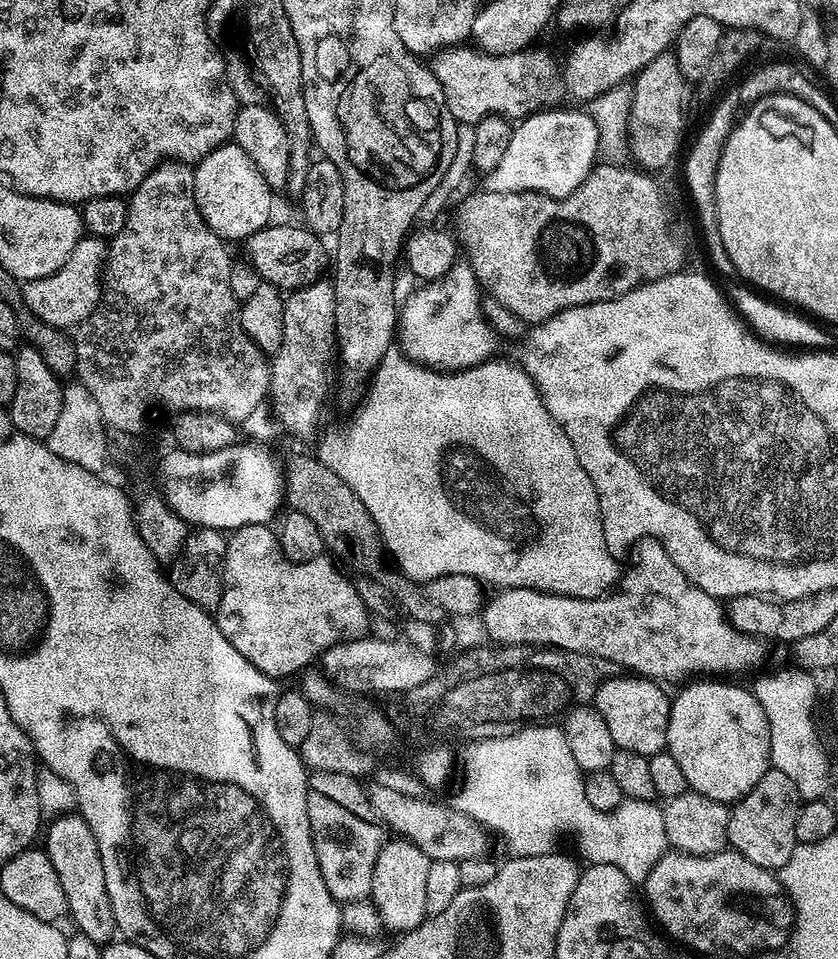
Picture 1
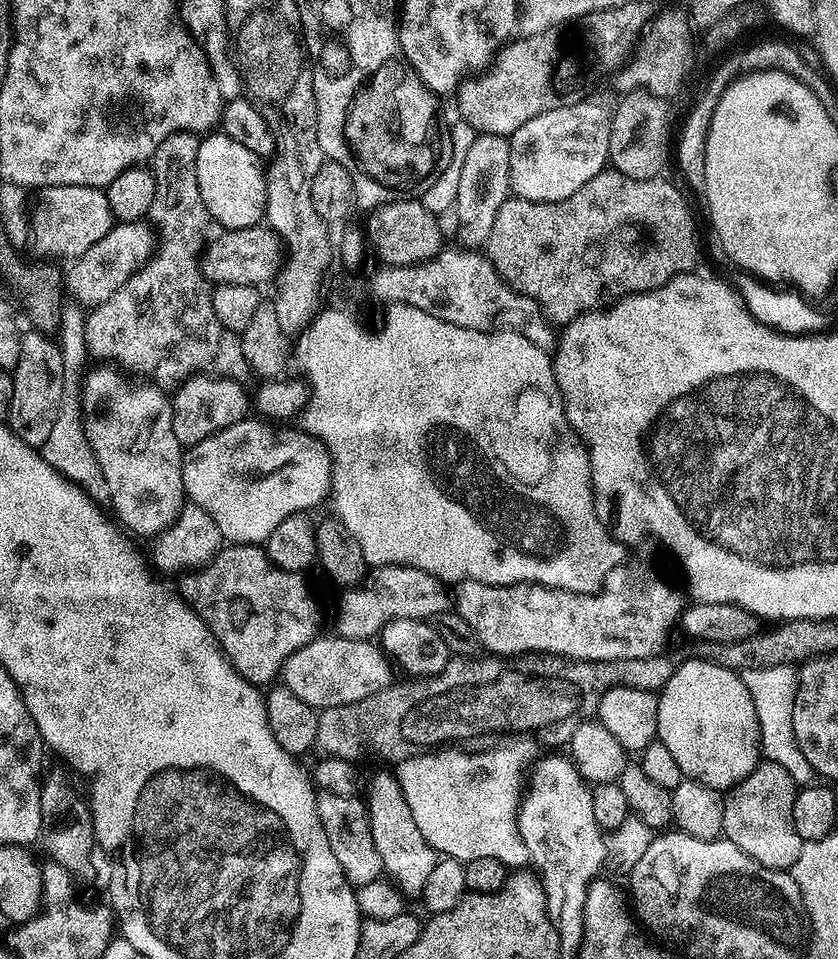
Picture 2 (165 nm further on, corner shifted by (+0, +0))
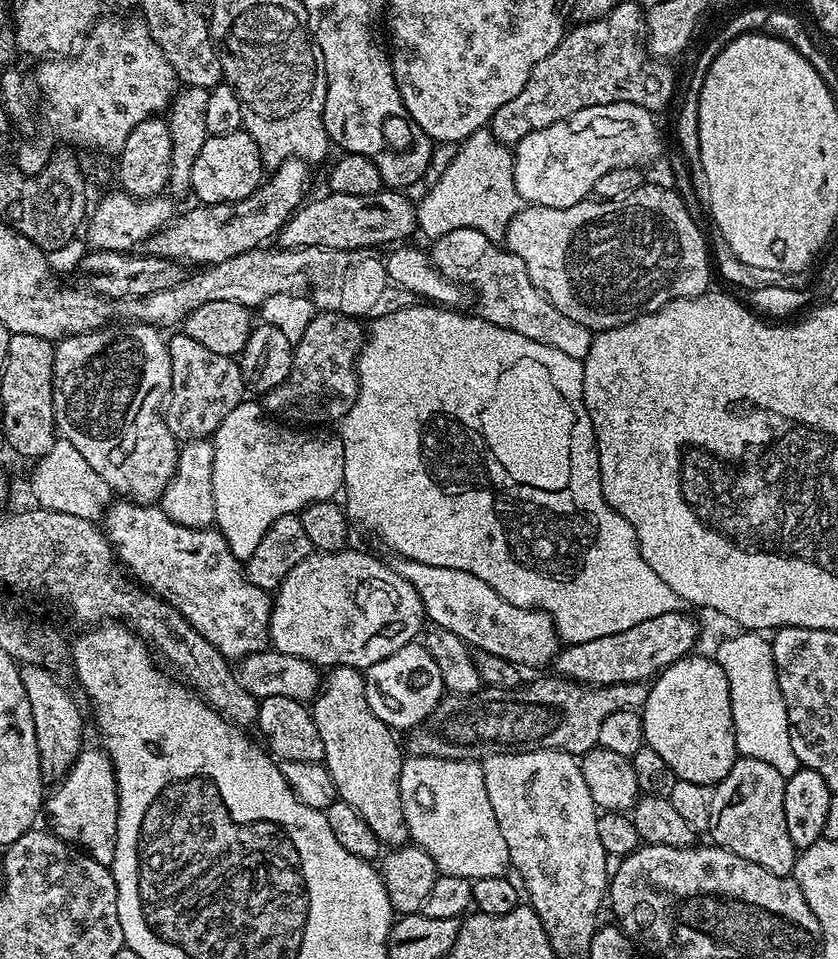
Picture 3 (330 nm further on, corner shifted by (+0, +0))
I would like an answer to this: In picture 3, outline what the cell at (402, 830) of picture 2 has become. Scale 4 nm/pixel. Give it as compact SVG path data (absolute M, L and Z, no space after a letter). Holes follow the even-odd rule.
M333 667L327 673L318 695L311 701L310 711L314 718L314 726L318 726L318 734L322 734L324 747L323 765L327 768L333 780L335 795L345 800L362 818L366 818L366 826L374 830L381 845L389 849L399 848L409 843L408 827L404 821L402 810L402 794L400 793L400 771L405 762L402 755L402 744L396 741L397 733L388 725L383 724L370 710L370 702L366 702L366 686L364 677L355 668Z

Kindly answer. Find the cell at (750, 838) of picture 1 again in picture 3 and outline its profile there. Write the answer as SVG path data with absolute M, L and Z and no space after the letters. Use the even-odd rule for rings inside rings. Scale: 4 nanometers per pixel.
M737 758L730 774L726 774L726 778L722 778L720 783L712 788L707 835L712 836L711 843L715 847L730 850L738 858L746 858L746 862L754 862L762 866L762 870L770 870L770 874L791 877L796 867L798 850L794 842L790 842L790 830L786 830L785 779L785 776L778 774L778 770L774 770L774 766L768 765L767 762L758 762L758 758Z

